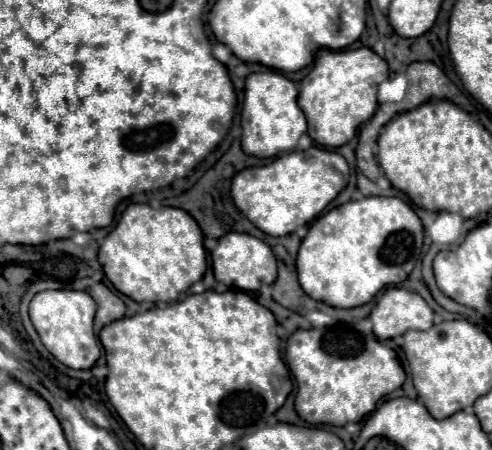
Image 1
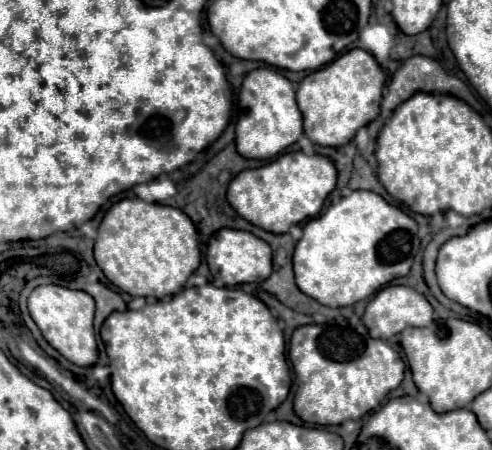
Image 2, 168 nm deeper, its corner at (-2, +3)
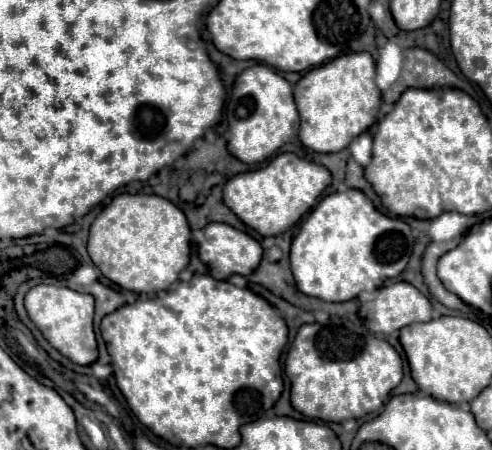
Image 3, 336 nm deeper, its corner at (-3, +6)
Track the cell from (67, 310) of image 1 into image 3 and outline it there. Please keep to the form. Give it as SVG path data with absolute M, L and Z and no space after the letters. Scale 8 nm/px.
M35 285L25 295L25 309L29 319L37 325L43 337L61 355L77 365L91 365L97 359L97 339L93 331L93 297L77 293L69 287Z

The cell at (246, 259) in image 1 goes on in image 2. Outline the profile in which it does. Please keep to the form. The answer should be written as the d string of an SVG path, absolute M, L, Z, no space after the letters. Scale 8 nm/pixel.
M222 228L218 230L206 250L208 268L214 276L214 280L222 286L236 286L236 284L248 284L248 282L264 282L272 274L272 248L252 232L244 230L232 230Z

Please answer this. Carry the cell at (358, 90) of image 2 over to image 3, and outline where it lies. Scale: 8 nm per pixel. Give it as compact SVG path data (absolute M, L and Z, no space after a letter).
M347 53L327 65L305 73L295 85L295 105L301 117L299 139L315 153L335 153L351 139L365 133L381 107L381 91L375 85L375 61L369 53Z

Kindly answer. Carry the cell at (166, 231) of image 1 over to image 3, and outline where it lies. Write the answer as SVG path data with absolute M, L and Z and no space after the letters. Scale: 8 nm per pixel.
M121 193L95 217L87 251L99 271L115 285L135 293L169 289L189 263L191 229L181 209L159 195Z

